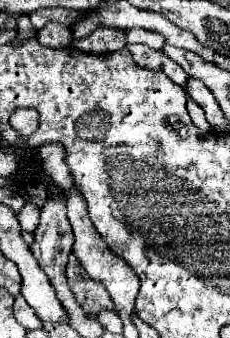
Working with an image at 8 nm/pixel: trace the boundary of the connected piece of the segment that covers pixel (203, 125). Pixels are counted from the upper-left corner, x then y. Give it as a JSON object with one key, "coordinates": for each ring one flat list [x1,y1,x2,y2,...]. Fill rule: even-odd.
{"coordinates":[[188,100,188,112,190,112,190,118,192,118,192,122,194,122,194,126,198,126,204,134,208,134,212,128,210,128,210,124,206,122,206,118,204,118,204,112,200,110,200,106,198,104,194,104,192,100]]}

